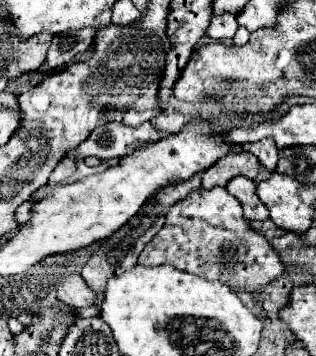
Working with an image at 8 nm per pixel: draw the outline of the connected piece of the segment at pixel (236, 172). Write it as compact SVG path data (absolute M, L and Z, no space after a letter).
M241 152L241 154L227 154L221 160L217 160L217 164L213 164L213 168L207 168L203 172L203 188L215 188L215 186L227 186L229 180L233 180L235 176L247 176L251 180L257 180L257 172L259 172L259 162L253 154L249 152Z

